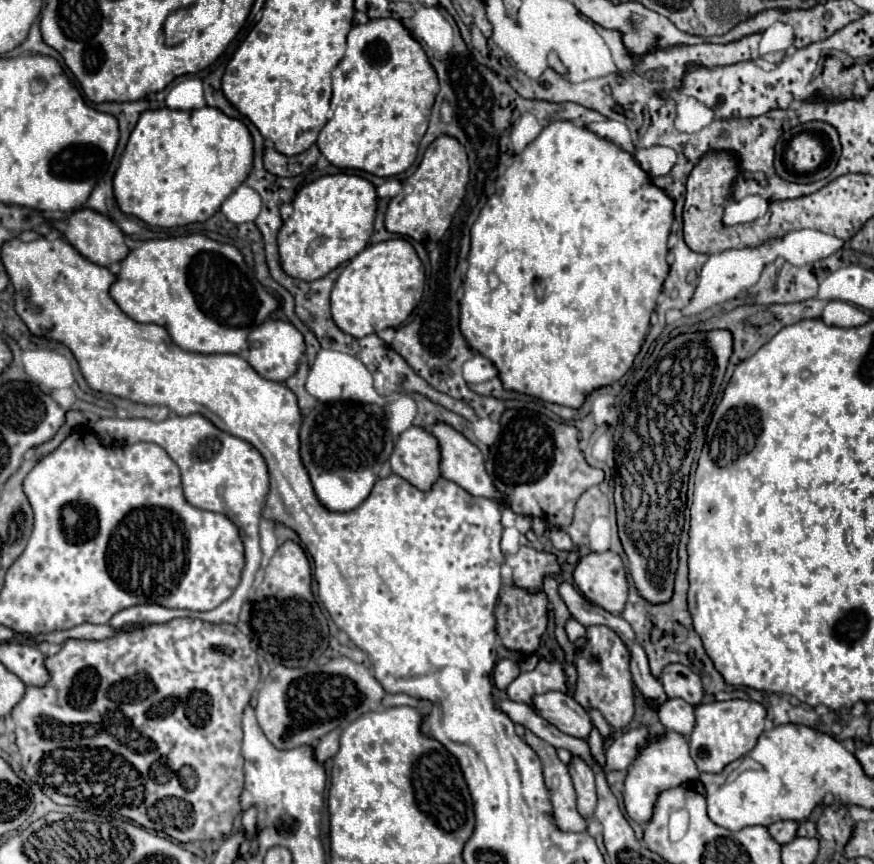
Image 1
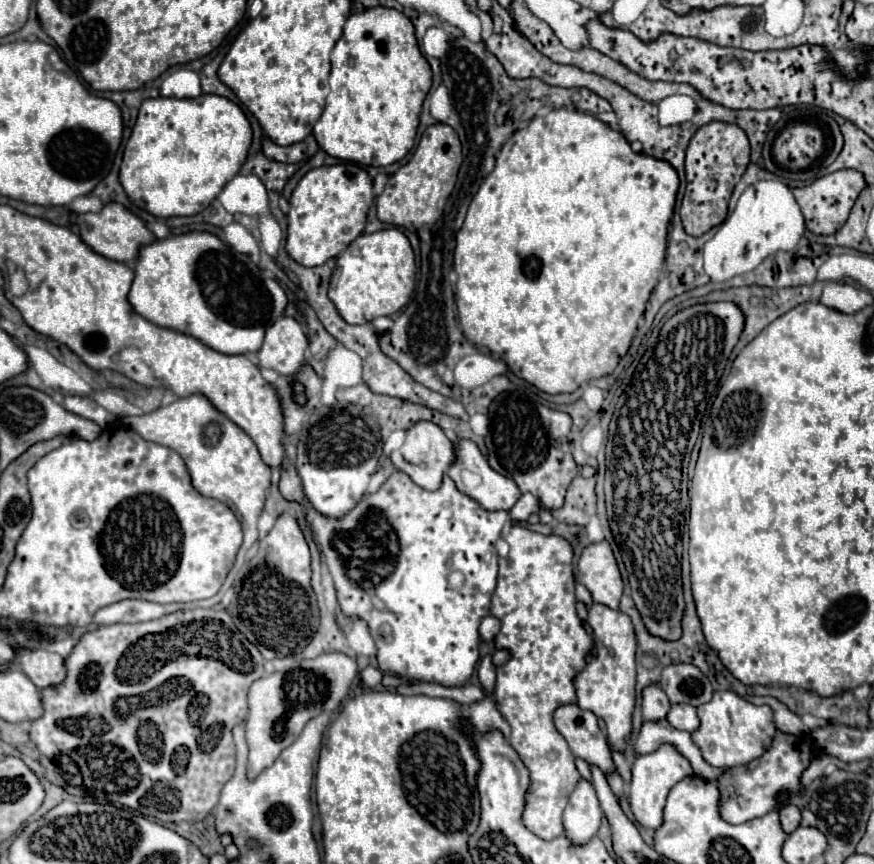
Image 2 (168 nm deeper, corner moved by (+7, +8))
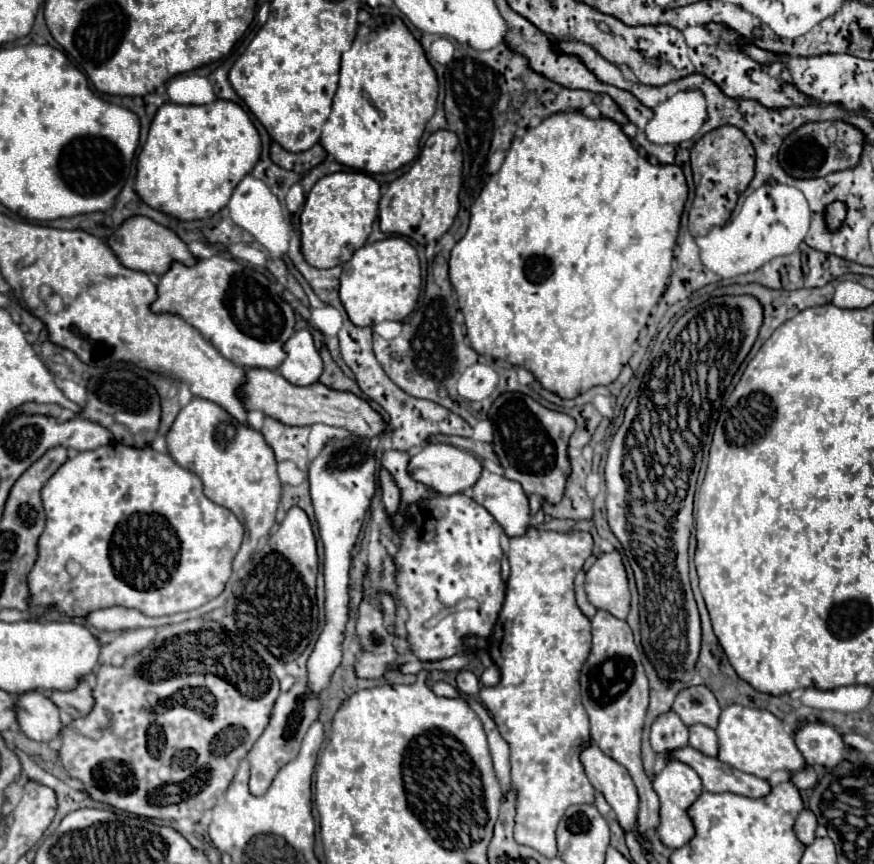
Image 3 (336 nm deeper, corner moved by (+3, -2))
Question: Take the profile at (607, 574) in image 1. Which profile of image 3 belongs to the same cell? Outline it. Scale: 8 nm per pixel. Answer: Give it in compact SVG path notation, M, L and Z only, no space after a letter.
M619 552L601 554L595 560L585 576L585 592L597 610L611 612L619 620L627 618L631 594Z

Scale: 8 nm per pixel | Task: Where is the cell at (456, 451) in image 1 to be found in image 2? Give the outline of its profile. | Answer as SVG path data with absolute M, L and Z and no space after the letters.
M455 440L455 456L457 456L457 460L447 470L447 474L453 478L453 482L457 484L457 488L463 494L467 494L469 498L479 502L479 506L485 508L485 510L505 510L505 512L509 512L515 506L515 502L521 496L521 492L517 494L517 484L511 478L501 476L499 472L495 472L489 466L487 458L481 454L481 450L477 448L475 442L471 442L471 440Z

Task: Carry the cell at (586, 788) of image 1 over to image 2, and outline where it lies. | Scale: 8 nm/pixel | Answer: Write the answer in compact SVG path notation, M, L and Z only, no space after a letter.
M581 780L573 794L569 796L567 808L563 812L563 828L565 838L575 846L587 844L601 826L603 812L599 808L599 800L591 782Z

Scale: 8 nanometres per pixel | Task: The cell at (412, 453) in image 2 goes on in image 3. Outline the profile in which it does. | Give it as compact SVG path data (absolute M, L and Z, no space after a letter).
M429 442L415 456L411 456L407 470L409 470L411 478L421 482L429 490L435 490L437 494L443 494L443 496L451 496L451 494L471 488L477 482L477 478L481 474L481 462L475 460L467 450L461 450L461 448L455 448L449 444Z

